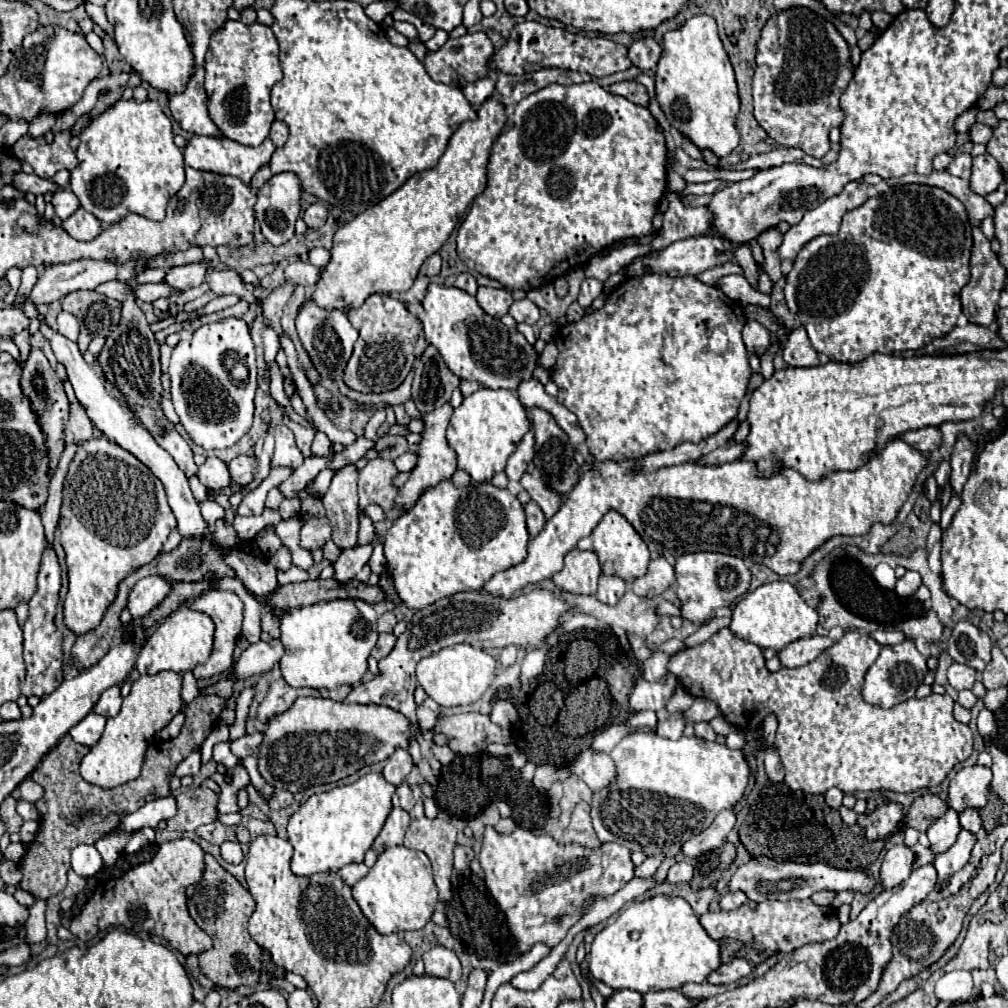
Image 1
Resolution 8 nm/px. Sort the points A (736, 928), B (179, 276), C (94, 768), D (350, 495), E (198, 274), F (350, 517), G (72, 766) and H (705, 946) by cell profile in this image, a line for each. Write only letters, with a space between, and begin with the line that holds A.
A
B E
C
D F
G
H

